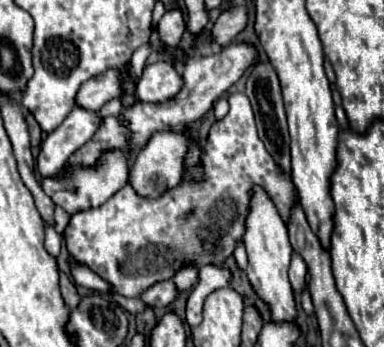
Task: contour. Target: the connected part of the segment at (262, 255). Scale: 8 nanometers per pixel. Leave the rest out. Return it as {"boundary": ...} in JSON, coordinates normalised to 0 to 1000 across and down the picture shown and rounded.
{"boundary":[[[664,542],[664,571],[654,576],[654,611],[643,622],[638,720],[648,738],[643,807],[648,807],[654,830],[664,836],[669,859],[701,882],[701,922],[716,934],[768,928],[779,911],[779,888],[773,888],[768,847],[763,847],[763,830],[747,801],[763,720],[753,703],[747,657],[742,657],[737,634],[727,628],[721,599],[711,594],[711,582],[695,571],[695,559],[680,542]]]}

